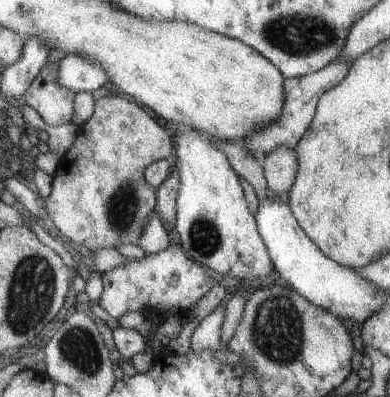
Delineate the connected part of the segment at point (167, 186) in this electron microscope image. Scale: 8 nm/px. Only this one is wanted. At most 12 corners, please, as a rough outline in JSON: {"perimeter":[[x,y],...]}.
{"perimeter":[[176,164],[154,191],[154,211],[169,231],[175,220]]}

